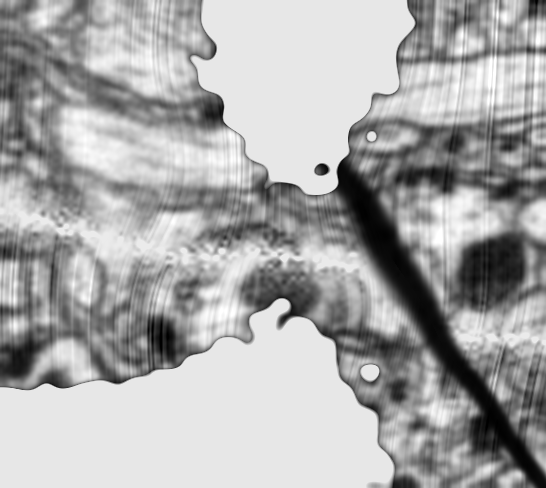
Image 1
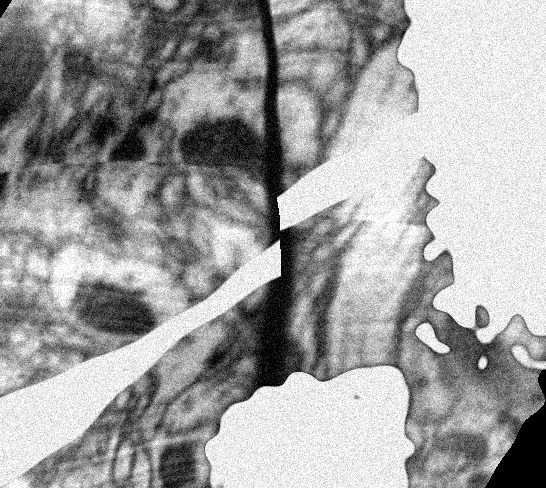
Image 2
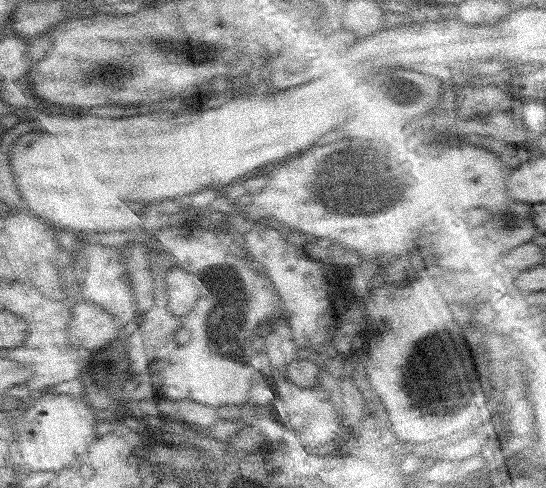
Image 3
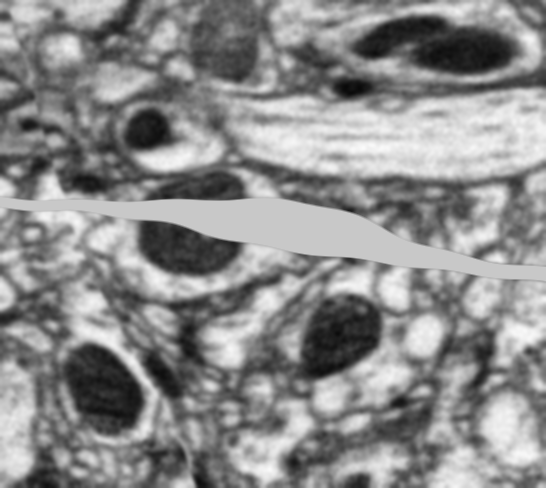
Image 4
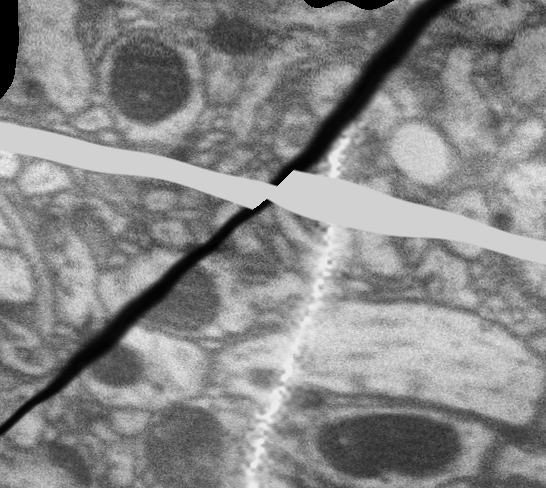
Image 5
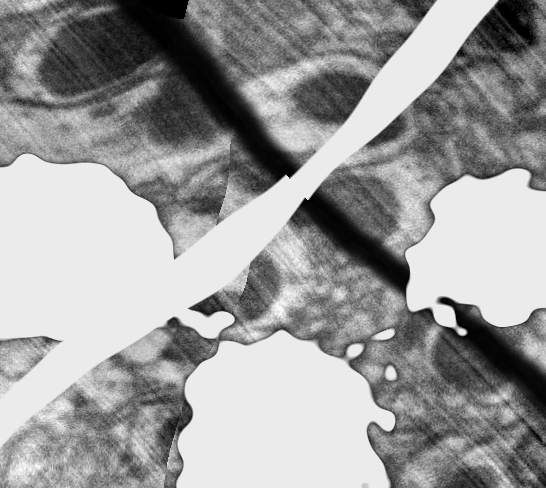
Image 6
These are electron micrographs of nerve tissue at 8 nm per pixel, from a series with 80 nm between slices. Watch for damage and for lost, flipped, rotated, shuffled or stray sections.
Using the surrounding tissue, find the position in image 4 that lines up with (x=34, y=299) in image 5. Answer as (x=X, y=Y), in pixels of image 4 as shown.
(x=22, y=182)

